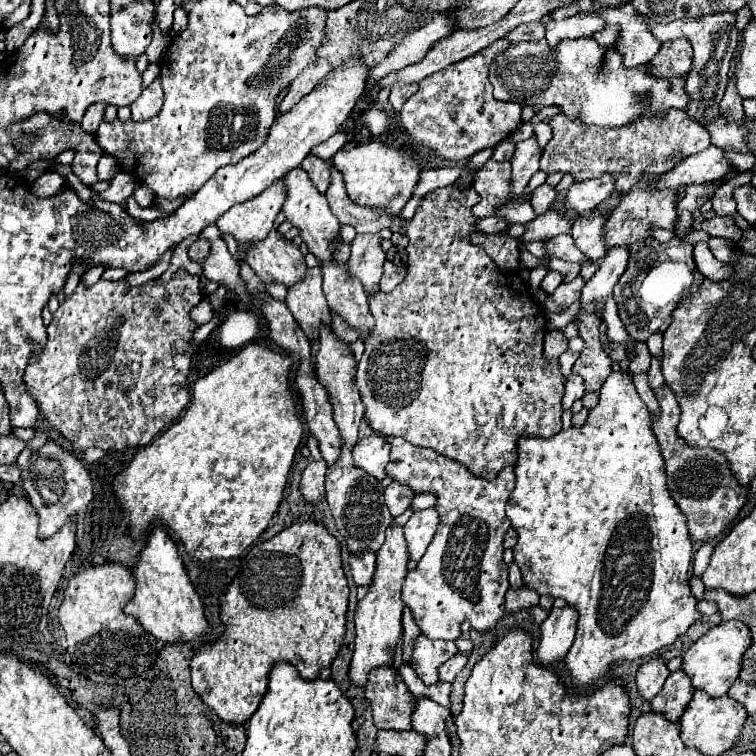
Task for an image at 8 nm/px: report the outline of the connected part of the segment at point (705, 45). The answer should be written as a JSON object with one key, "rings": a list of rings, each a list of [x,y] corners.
{"rings":[[[722,12],[722,14],[710,14],[710,16],[700,16],[700,18],[686,18],[686,20],[676,20],[670,24],[659,24],[650,16],[640,14],[650,32],[661,42],[674,40],[679,36],[684,36],[692,42],[694,48],[694,58],[692,58],[692,70],[686,74],[686,84],[684,90],[688,94],[688,106],[686,114],[696,122],[714,122],[718,118],[718,106],[724,96],[724,90],[728,86],[728,68],[732,54],[738,44],[738,30],[734,26],[736,16],[732,12]]]}

